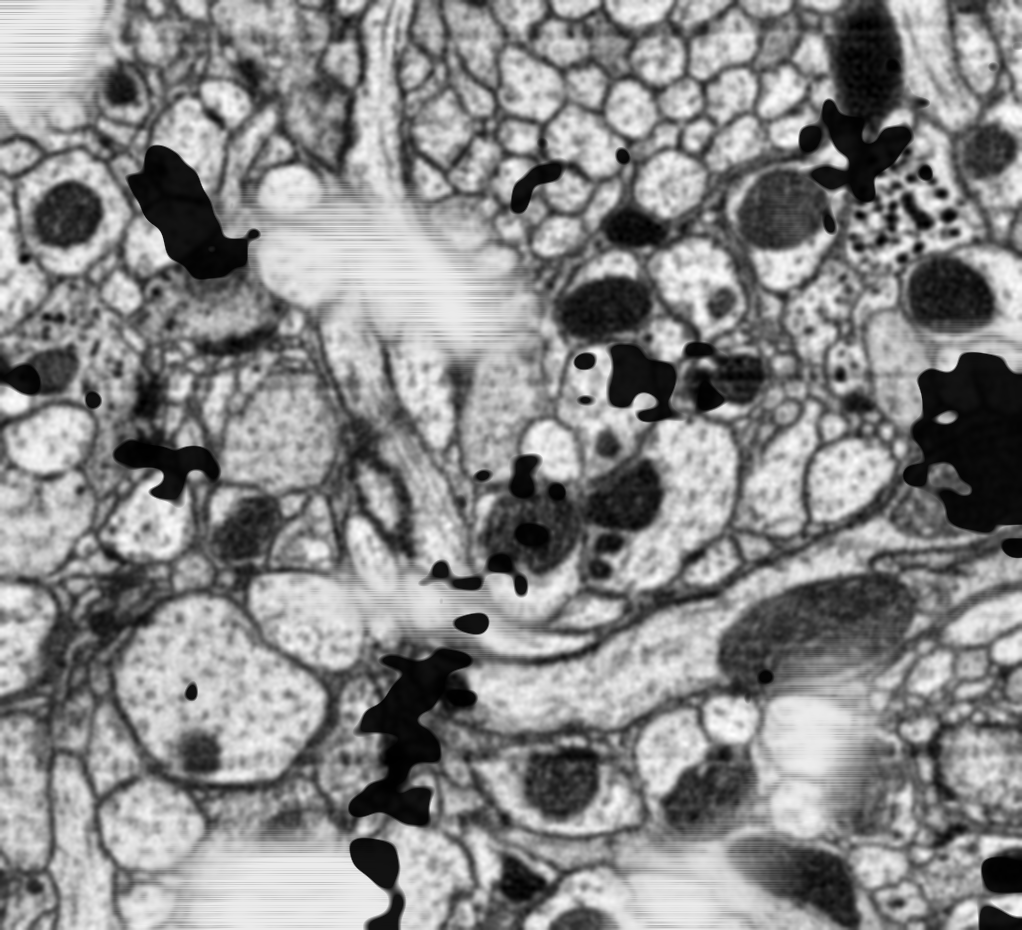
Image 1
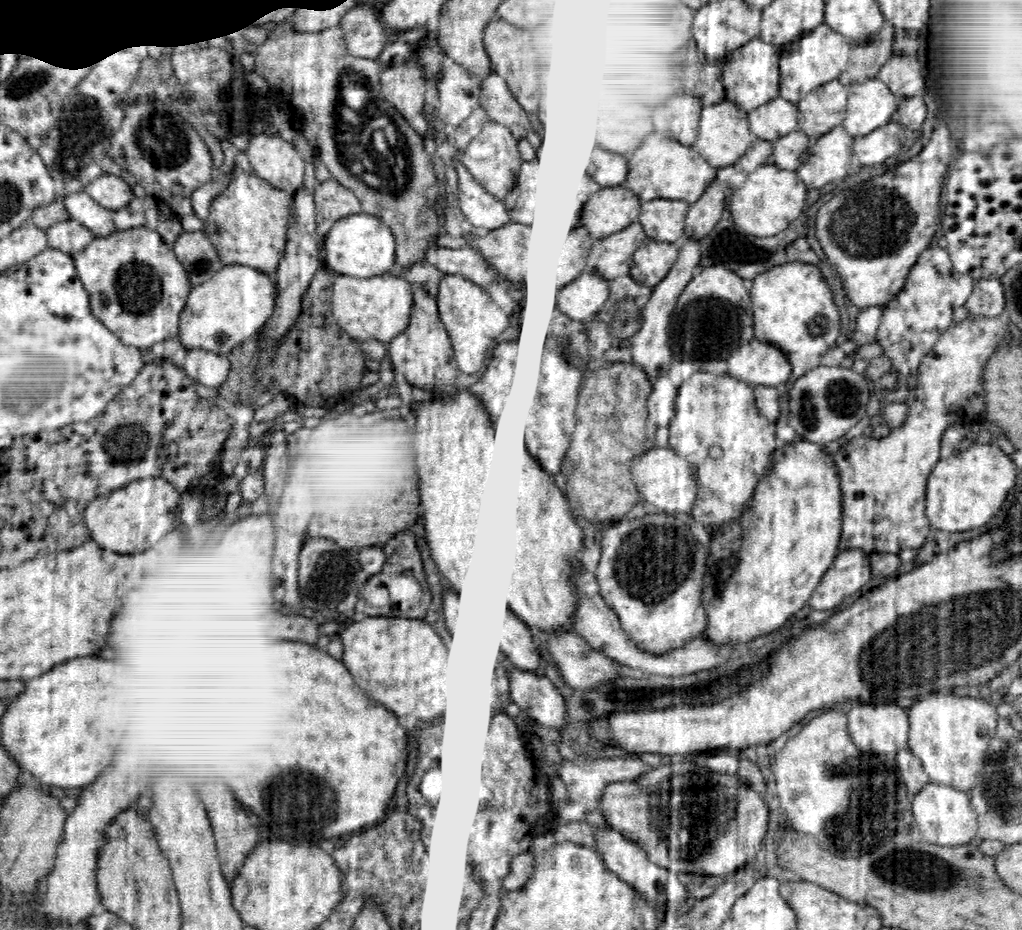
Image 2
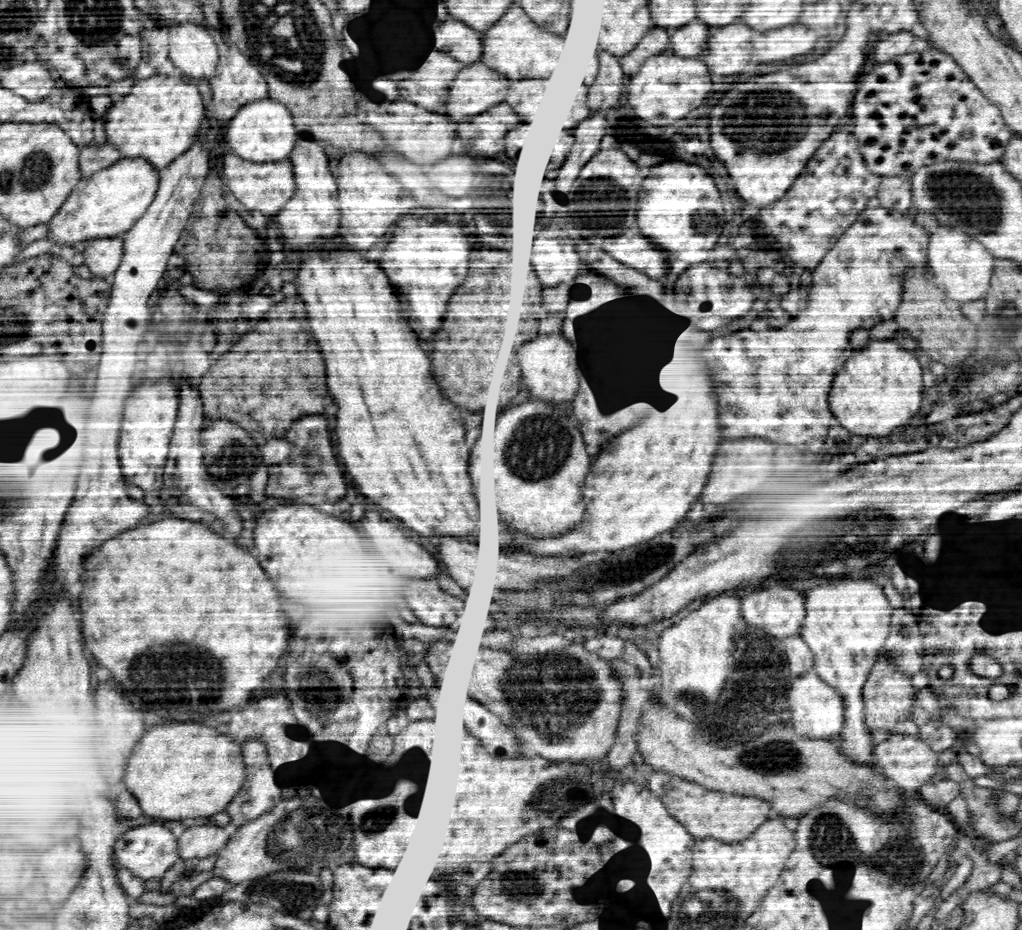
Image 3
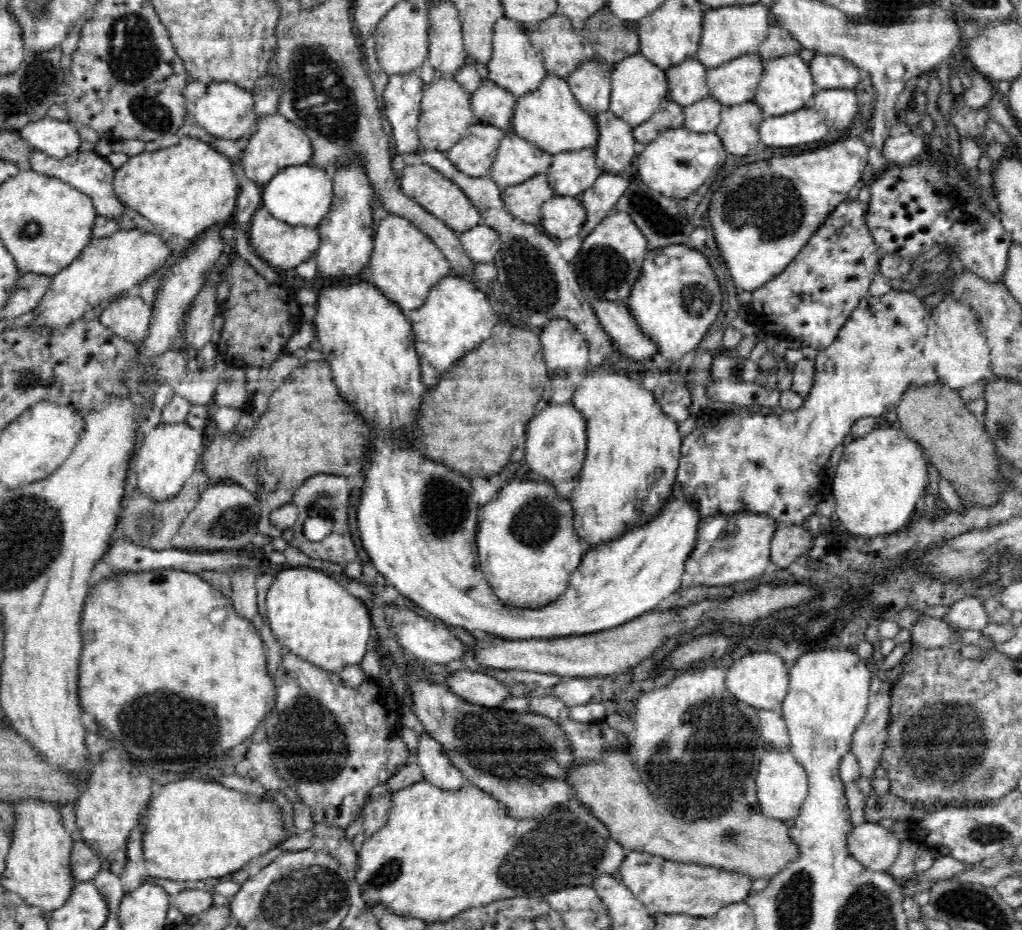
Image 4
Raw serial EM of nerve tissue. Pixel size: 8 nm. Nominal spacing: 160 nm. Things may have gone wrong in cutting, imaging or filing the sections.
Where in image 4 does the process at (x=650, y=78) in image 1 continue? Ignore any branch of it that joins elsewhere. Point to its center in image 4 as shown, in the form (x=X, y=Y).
(x=672, y=34)

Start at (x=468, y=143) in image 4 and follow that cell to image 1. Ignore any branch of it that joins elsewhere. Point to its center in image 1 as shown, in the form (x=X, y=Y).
(x=471, y=174)

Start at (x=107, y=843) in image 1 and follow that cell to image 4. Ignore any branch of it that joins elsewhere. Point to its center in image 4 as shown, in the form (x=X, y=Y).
(x=194, y=829)

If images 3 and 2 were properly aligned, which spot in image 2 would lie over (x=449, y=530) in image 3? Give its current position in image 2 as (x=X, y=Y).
(x=583, y=644)

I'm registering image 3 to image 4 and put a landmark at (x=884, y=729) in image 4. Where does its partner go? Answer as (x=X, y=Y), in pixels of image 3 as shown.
(x=910, y=636)

